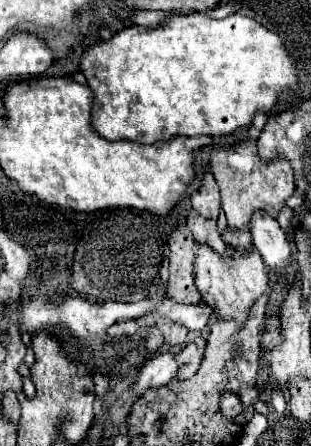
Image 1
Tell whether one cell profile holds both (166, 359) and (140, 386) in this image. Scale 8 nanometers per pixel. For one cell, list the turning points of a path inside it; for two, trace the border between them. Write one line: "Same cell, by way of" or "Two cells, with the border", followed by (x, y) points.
Same cell, by way of (146, 376)

